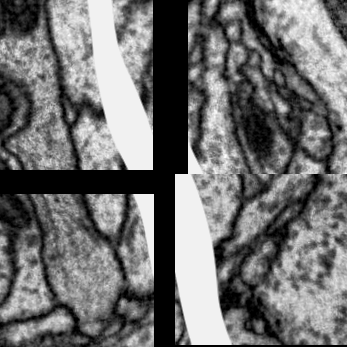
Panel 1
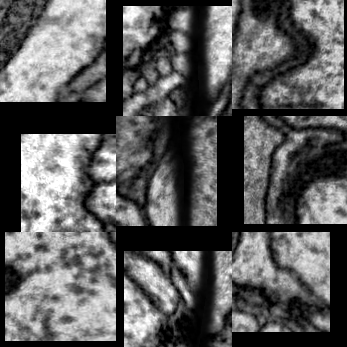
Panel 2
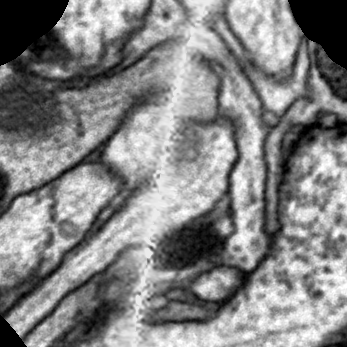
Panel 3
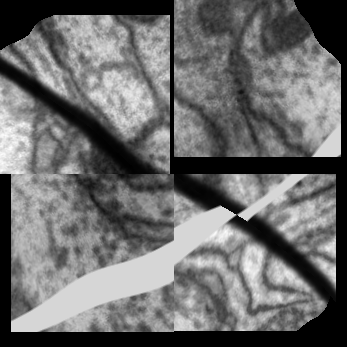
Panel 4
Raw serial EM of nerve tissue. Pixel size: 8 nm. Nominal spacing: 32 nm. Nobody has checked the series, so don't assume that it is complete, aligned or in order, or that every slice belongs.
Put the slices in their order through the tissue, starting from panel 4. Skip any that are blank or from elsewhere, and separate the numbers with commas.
4, 3, 1, 2

